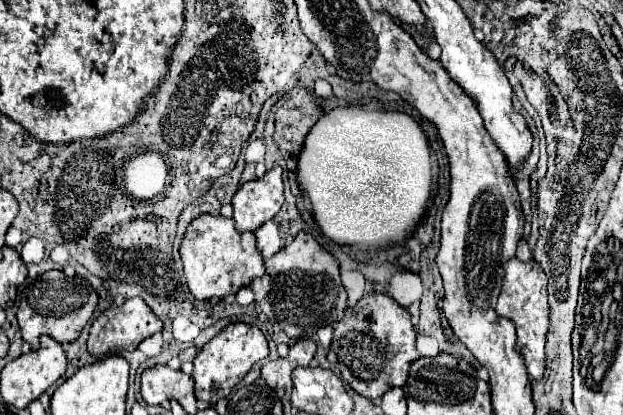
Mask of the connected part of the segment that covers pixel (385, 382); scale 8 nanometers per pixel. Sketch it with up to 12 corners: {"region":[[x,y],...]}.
{"region":[[364,295],[334,323],[328,361],[362,397],[402,387],[410,313]]}

